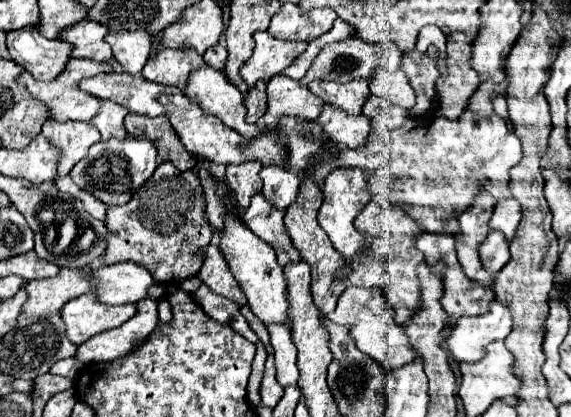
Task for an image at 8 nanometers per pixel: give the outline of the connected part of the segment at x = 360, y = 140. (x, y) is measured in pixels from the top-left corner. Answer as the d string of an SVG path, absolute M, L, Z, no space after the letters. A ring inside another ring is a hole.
M323 106L317 122L323 126L323 132L329 136L329 140L333 144L343 144L345 148L359 148L365 144L367 136L369 136L369 118L365 116L347 116L345 112L331 108L331 106Z

